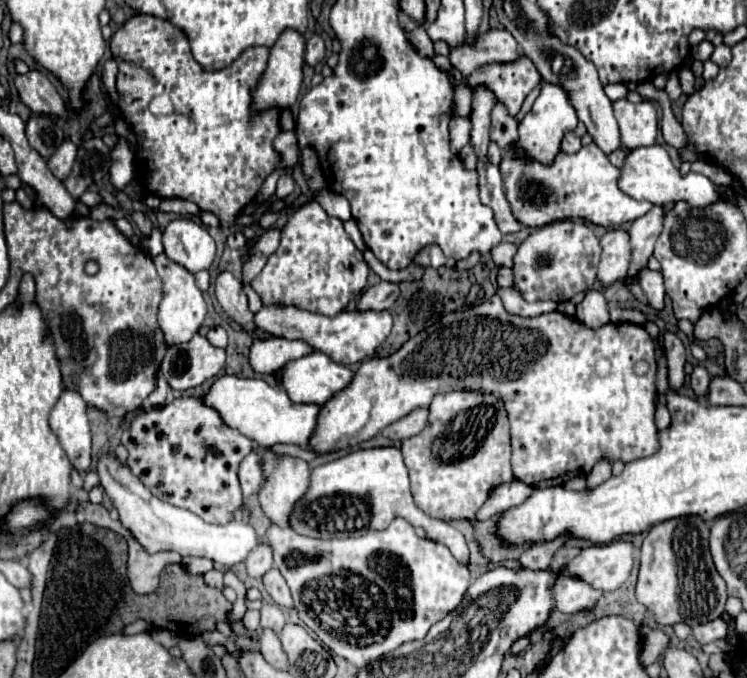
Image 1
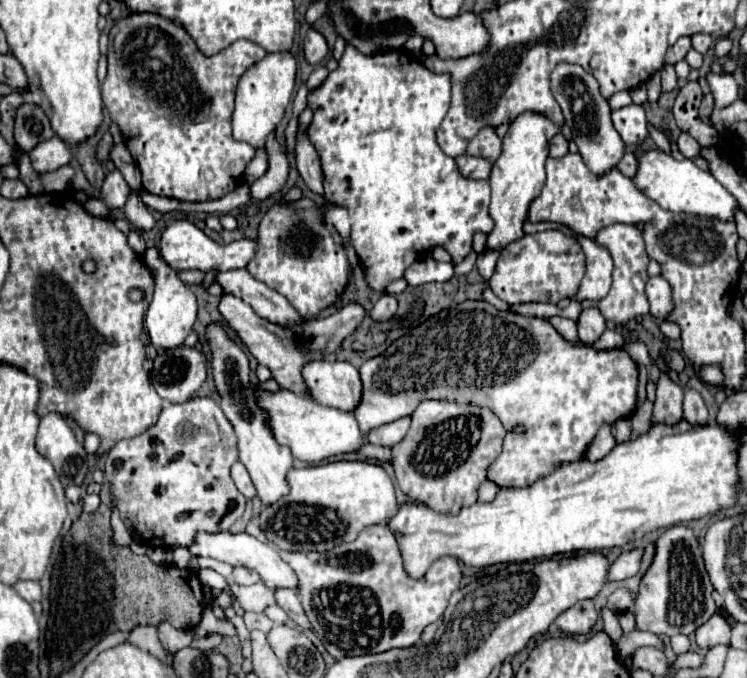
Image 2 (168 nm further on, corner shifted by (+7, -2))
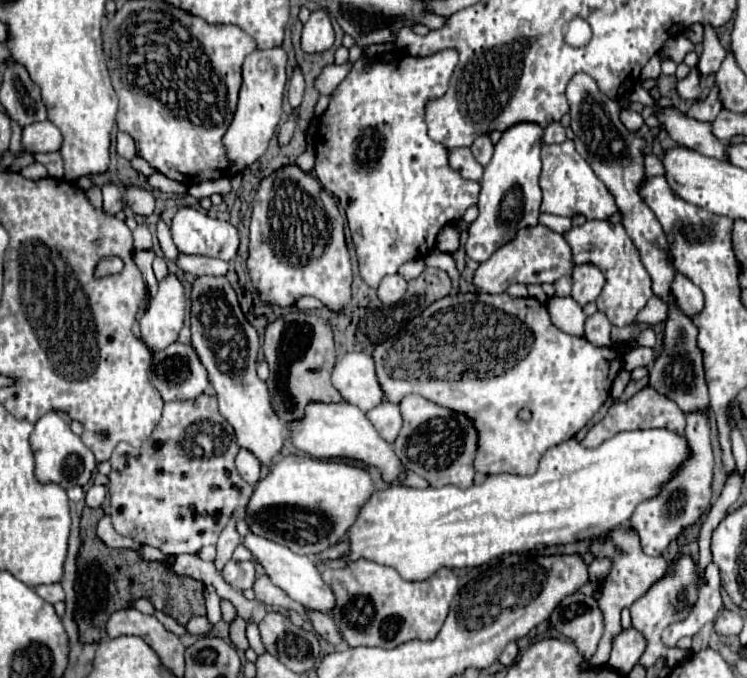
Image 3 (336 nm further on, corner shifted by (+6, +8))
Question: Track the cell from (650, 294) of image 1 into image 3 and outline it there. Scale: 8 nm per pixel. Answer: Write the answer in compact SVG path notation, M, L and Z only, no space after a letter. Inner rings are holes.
M676 274L672 290L674 290L674 298L676 298L676 302L678 302L682 312L686 312L688 316L696 316L696 314L702 312L702 308L704 308L704 294L684 274Z

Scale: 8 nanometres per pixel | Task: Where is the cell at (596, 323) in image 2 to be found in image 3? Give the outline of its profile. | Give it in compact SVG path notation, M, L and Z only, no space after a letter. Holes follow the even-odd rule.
M596 312L594 316L590 316L586 320L586 330L584 330L584 338L594 344L594 346L612 346L612 338L610 338L610 330L612 324L608 322L608 318L602 312Z

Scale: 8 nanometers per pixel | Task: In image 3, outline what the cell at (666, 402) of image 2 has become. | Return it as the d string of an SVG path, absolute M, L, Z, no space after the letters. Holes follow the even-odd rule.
M650 386L642 388L640 392L636 392L630 400L626 402L618 402L614 404L608 414L598 422L594 424L586 438L580 442L582 446L586 448L596 448L600 446L604 440L608 440L610 436L622 432L622 430L644 430L644 428L666 428L670 432L676 432L676 434L684 434L684 426L686 426L686 418L682 414L682 410L678 410L678 406L674 406L674 402L670 402L668 398L662 398L662 394L658 394L656 390L652 390Z

